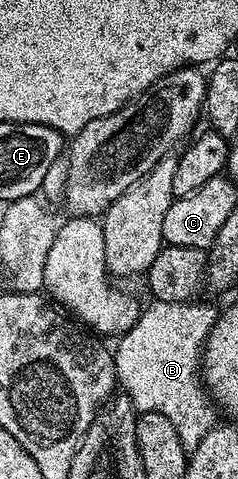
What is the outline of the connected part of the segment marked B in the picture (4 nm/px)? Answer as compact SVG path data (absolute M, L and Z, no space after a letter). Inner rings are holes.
M152 299L151 305L140 311L139 317L131 329L118 337L119 345L113 348L116 374L122 391L131 399L131 405L136 413L156 412L163 414L173 427L181 440L181 446L190 454L201 446L201 438L209 434L209 430L217 423L217 405L211 399L208 391L203 386L201 379L201 361L203 359L203 344L211 333L215 324L216 309L211 309L207 304L200 302L161 302Z

